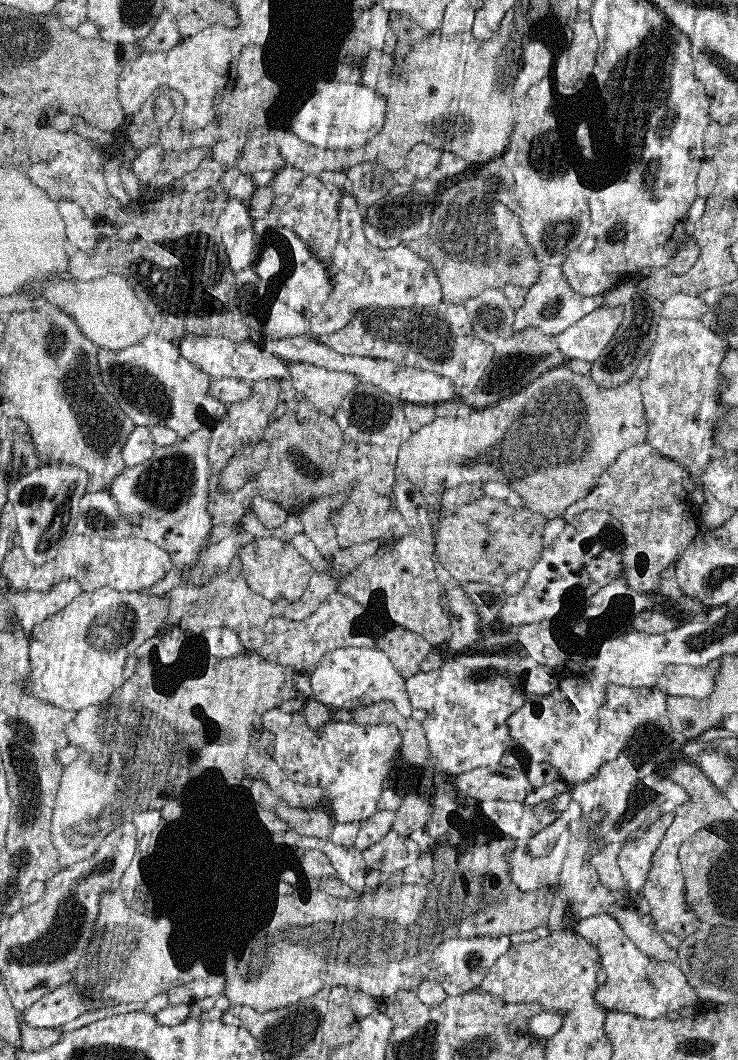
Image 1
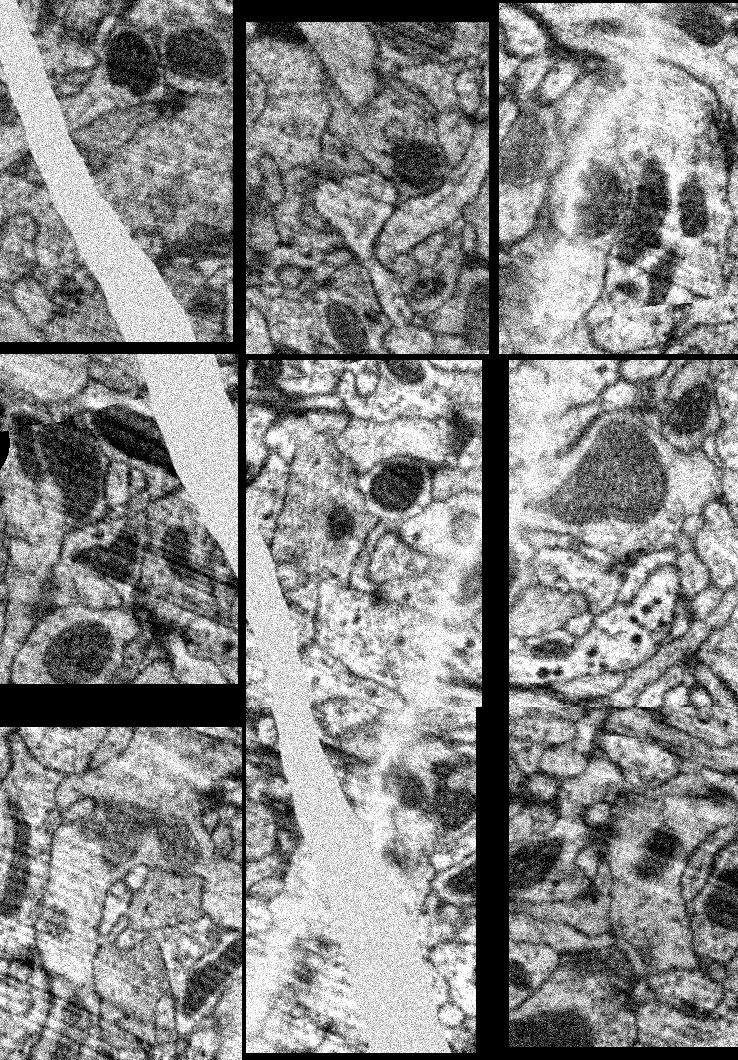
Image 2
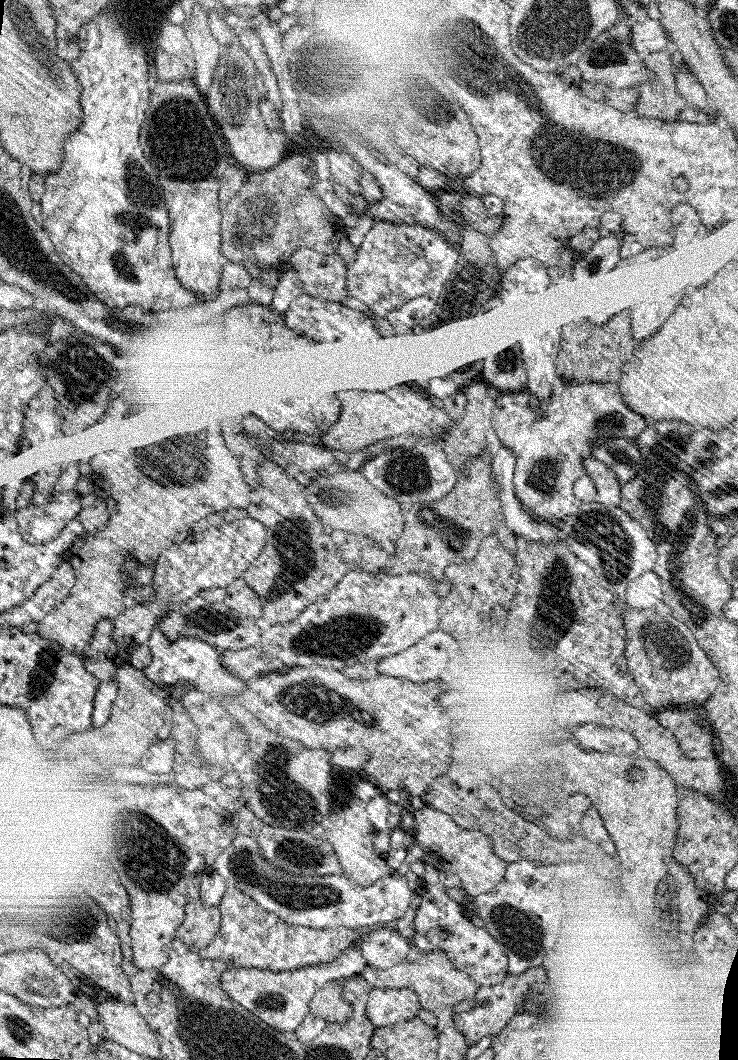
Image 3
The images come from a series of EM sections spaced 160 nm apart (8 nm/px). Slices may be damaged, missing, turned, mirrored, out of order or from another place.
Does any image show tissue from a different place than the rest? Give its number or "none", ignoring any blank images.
none

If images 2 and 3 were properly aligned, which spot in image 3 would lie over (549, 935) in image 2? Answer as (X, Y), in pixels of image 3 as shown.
(255, 936)

